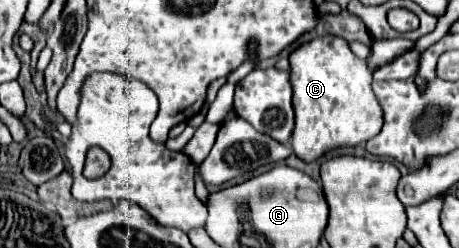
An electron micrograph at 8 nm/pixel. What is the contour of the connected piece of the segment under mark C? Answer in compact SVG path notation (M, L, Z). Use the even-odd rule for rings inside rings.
M336 35L316 37L290 53L292 105L296 127L292 149L302 161L314 161L324 151L342 145L364 145L382 127L382 109L372 93L372 71L358 59L346 39Z

